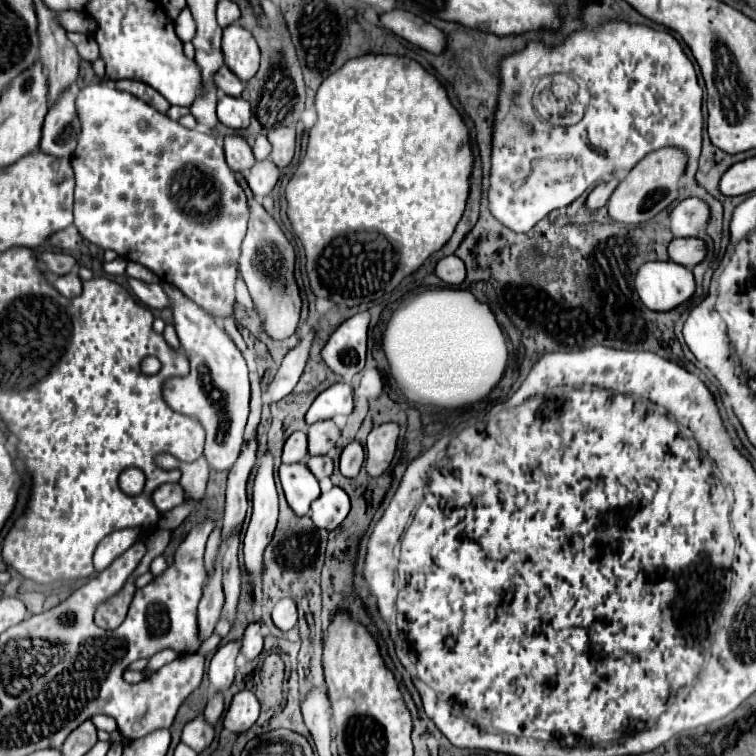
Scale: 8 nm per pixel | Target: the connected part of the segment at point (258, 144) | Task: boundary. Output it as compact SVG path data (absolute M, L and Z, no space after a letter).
M259 136L253 144L253 154L257 160L267 160L269 154L271 154L271 146L269 146L269 140L267 136Z

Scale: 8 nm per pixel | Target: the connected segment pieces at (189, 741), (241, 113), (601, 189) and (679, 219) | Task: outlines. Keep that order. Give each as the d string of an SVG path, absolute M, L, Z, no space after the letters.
M201 714L201 716L197 716L197 718L193 718L191 722L185 724L181 740L187 746L191 746L195 752L201 752L213 740L213 726L209 726L209 722L205 722L205 716Z
M223 96L217 104L217 118L227 128L247 128L251 124L251 104L243 98Z
M613 178L611 182L601 182L599 186L595 186L587 198L587 208L589 210L597 210L601 206L607 204L607 198L613 194L613 190L617 188L619 184L619 178Z
M687 198L677 204L671 212L669 228L673 236L697 236L701 228L705 228L711 220L711 210L701 198Z

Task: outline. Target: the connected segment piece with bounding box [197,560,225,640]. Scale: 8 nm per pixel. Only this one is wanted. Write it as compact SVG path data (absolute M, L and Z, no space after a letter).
M217 560L215 574L205 584L203 598L199 602L197 626L199 626L201 640L207 640L213 634L213 628L221 616L223 604L225 604L225 596L223 596L223 588L221 588L221 560Z

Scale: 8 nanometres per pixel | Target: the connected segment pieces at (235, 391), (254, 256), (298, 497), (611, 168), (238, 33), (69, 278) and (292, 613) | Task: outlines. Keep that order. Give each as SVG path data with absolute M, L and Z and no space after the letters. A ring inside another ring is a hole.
M163 284L167 296L173 302L175 330L185 350L191 372L181 378L171 378L163 386L163 398L179 414L193 416L205 428L205 450L203 456L211 470L225 472L233 466L243 446L243 430L249 416L249 372L243 354L237 350L233 340L215 324L215 320L191 302L181 290L171 284Z
M251 212L249 230L243 240L239 272L245 280L253 304L263 312L263 332L273 340L285 340L295 334L301 316L301 294L295 282L295 248L267 212Z
M281 464L279 480L285 492L285 498L297 516L309 512L309 504L319 498L319 482L313 472L303 464Z
M607 22L605 26L601 26L599 30L585 30L585 32L577 32L573 34L569 40L565 40L563 46L557 46L557 48L547 48L543 46L541 42L531 42L527 44L525 50L517 52L517 54L511 54L507 56L503 62L501 62L501 94L499 94L499 106L497 106L497 114L495 114L495 130L493 130L493 168L491 168L491 188L489 188L489 210L491 214L505 226L509 226L511 230L515 232L529 232L541 218L545 218L551 210L555 208L563 208L563 206L569 206L575 198L579 198L585 190L589 190L591 186L595 186L597 182L601 182L603 178L607 178L609 174L613 172L619 172L619 170L631 170L643 156L647 156L649 152L653 150L659 150L663 146L677 146L677 148L683 148L689 156L689 164L687 164L687 176L693 176L697 172L697 160L699 160L699 154L701 154L701 100L703 100L703 92L701 92L701 86L697 84L697 76L695 76L695 68L691 64L691 60L685 56L685 52L681 50L679 42L667 34L667 32L659 32L659 30L653 30L649 26L639 26L639 24L627 24L627 22ZM583 82L587 84L589 92L591 92L591 102L587 99L587 110L585 107L585 101L579 99L579 93L583 93ZM539 84L553 84L553 90L557 90L555 86L559 84L567 84L567 90L573 96L573 106L577 108L583 106L583 120L581 122L575 122L575 124L549 124L537 110L535 110L535 94L537 94L537 87Z
M231 24L223 30L223 58L225 66L241 80L247 82L259 68L259 46L249 30Z
M69 272L69 274L65 274L65 276L59 276L55 282L53 282L53 286L63 294L63 296L67 296L67 298L75 298L75 296L79 296L81 294L81 278L77 276L77 272Z
M283 598L273 608L273 622L281 632L291 630L297 624L297 608L291 598Z

